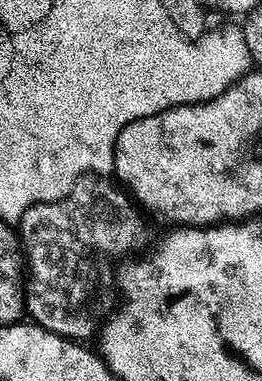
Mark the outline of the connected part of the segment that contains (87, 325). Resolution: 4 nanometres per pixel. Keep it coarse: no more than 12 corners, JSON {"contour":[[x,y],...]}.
{"contour":[[112,179],[77,180],[19,221],[28,319],[95,330],[97,271],[145,232]]}

